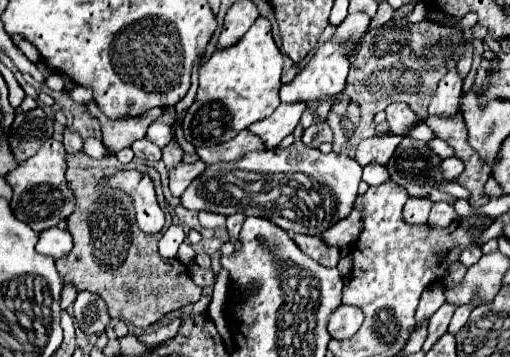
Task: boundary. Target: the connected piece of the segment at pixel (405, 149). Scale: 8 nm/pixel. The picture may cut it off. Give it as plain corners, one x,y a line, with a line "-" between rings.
404,136
388,162
388,172
390,178
404,186
410,196
428,196
442,178
438,164
440,158
424,142

